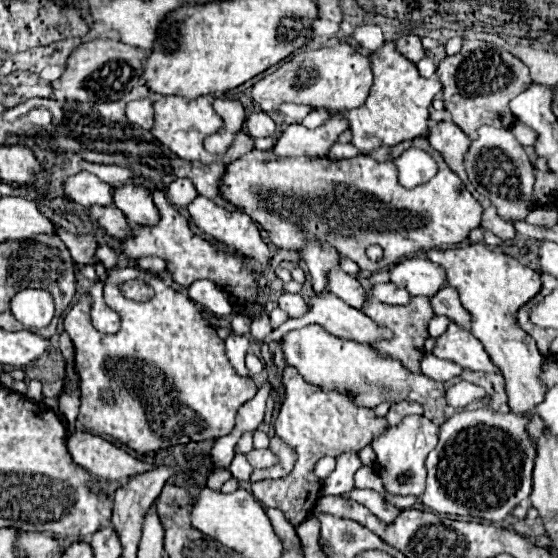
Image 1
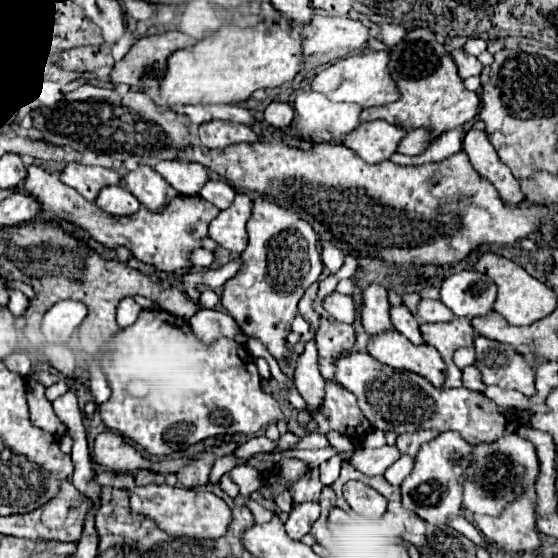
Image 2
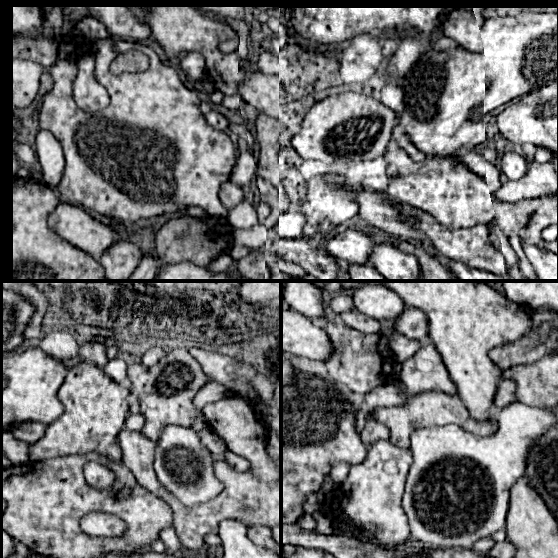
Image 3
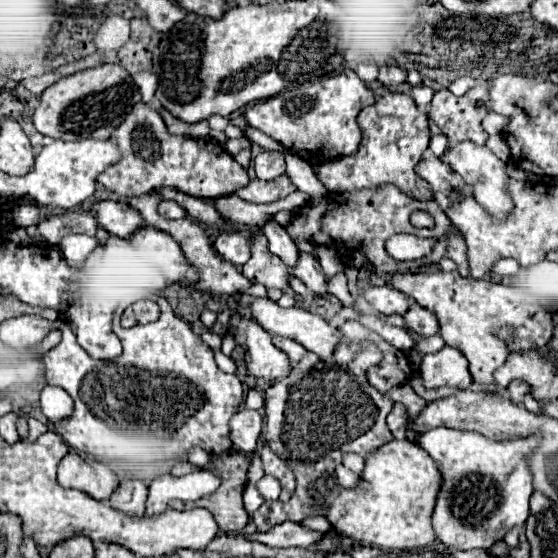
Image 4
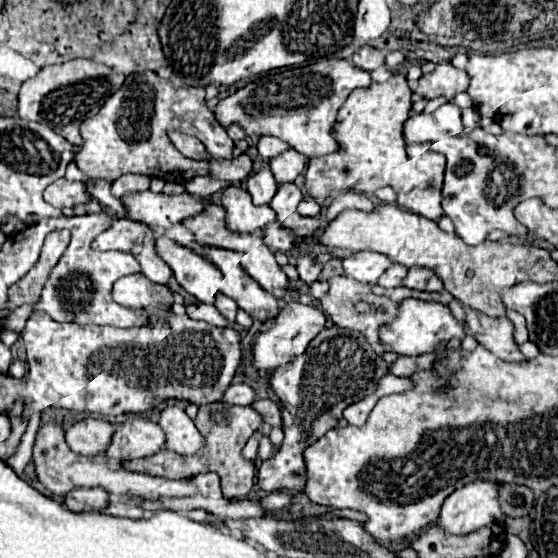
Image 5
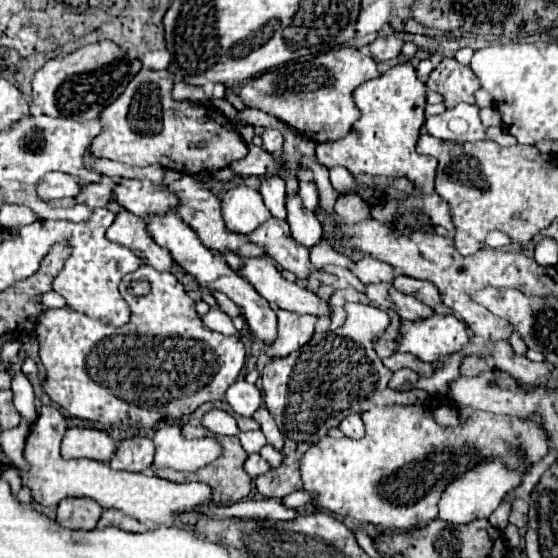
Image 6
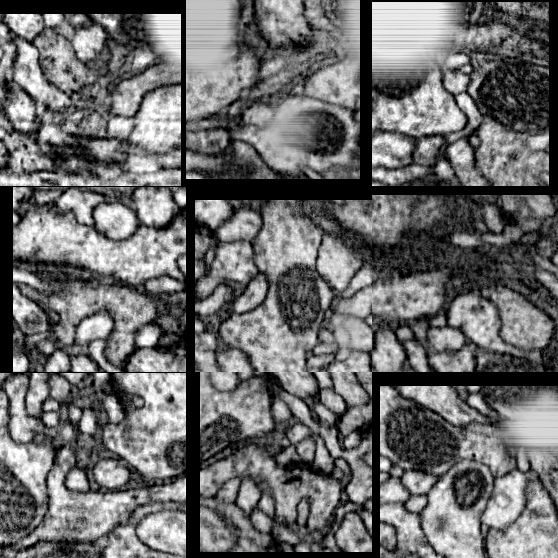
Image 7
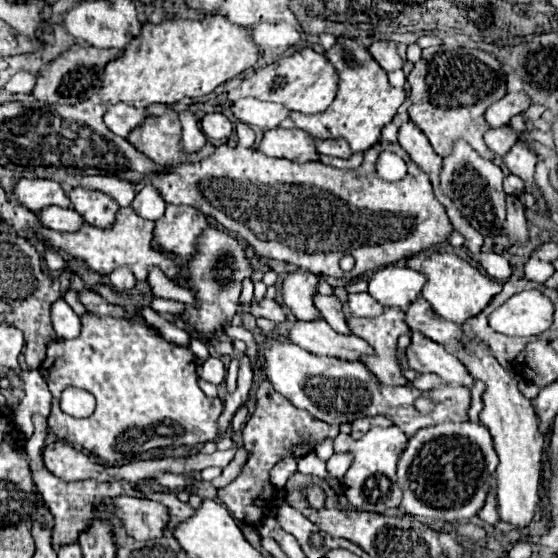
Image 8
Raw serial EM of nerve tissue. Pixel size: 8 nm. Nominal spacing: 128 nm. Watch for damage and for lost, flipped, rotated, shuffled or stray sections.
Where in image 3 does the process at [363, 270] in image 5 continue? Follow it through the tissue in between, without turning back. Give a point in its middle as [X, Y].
[380, 302]

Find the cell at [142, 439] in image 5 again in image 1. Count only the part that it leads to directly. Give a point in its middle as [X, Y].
[135, 497]

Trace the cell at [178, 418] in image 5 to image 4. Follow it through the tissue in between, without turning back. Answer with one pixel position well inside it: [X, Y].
[164, 488]

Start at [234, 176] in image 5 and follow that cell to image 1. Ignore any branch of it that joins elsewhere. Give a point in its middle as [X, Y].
[296, 142]

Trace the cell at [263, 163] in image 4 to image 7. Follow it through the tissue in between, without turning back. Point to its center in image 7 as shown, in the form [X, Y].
[260, 116]

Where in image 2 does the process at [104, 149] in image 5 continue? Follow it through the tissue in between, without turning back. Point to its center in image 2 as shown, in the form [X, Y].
[219, 135]

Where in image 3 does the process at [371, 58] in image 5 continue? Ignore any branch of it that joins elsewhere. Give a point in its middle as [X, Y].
[94, 353]

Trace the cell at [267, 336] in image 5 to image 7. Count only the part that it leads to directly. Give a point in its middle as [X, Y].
[362, 338]

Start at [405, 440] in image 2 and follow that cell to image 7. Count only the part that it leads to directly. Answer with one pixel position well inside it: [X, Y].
[418, 483]

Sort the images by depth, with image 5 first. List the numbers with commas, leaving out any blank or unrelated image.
5, 6, 4, 3, 1, 8, 2, 7

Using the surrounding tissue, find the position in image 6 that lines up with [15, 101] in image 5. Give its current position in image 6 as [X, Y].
[24, 96]

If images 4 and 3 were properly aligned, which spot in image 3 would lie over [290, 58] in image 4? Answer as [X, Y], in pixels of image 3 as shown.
[538, 61]

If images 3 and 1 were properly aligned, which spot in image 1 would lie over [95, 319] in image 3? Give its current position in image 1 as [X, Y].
[403, 12]

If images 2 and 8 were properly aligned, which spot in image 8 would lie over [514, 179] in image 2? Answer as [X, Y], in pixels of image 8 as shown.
[448, 172]

